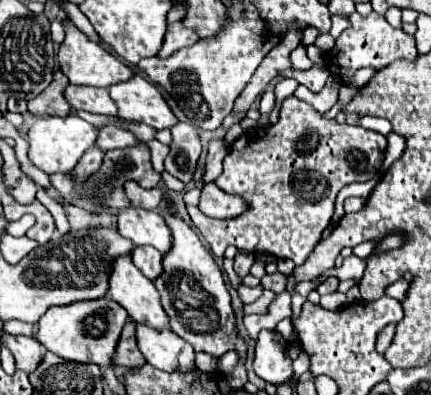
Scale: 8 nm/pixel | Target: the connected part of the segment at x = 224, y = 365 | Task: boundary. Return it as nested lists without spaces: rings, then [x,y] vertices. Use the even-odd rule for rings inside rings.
[[[228,351],[226,355],[222,355],[220,359],[218,359],[218,369],[222,371],[222,373],[230,373],[230,371],[234,371],[234,367],[240,363],[240,359],[238,359],[238,353],[236,351]]]

